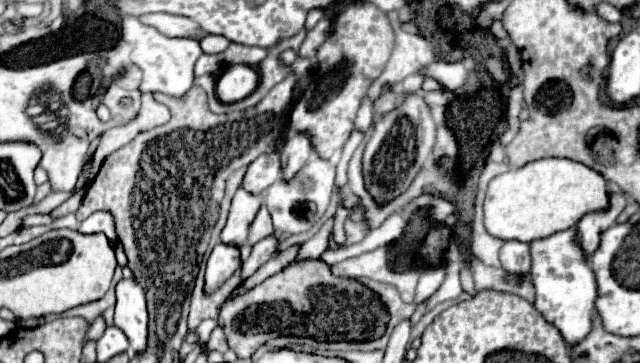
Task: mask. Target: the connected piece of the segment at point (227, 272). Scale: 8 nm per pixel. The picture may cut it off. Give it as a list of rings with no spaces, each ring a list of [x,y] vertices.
[[[217,244],[209,256],[205,270],[203,294],[213,294],[235,270],[239,268],[239,248],[229,248],[227,244]]]

